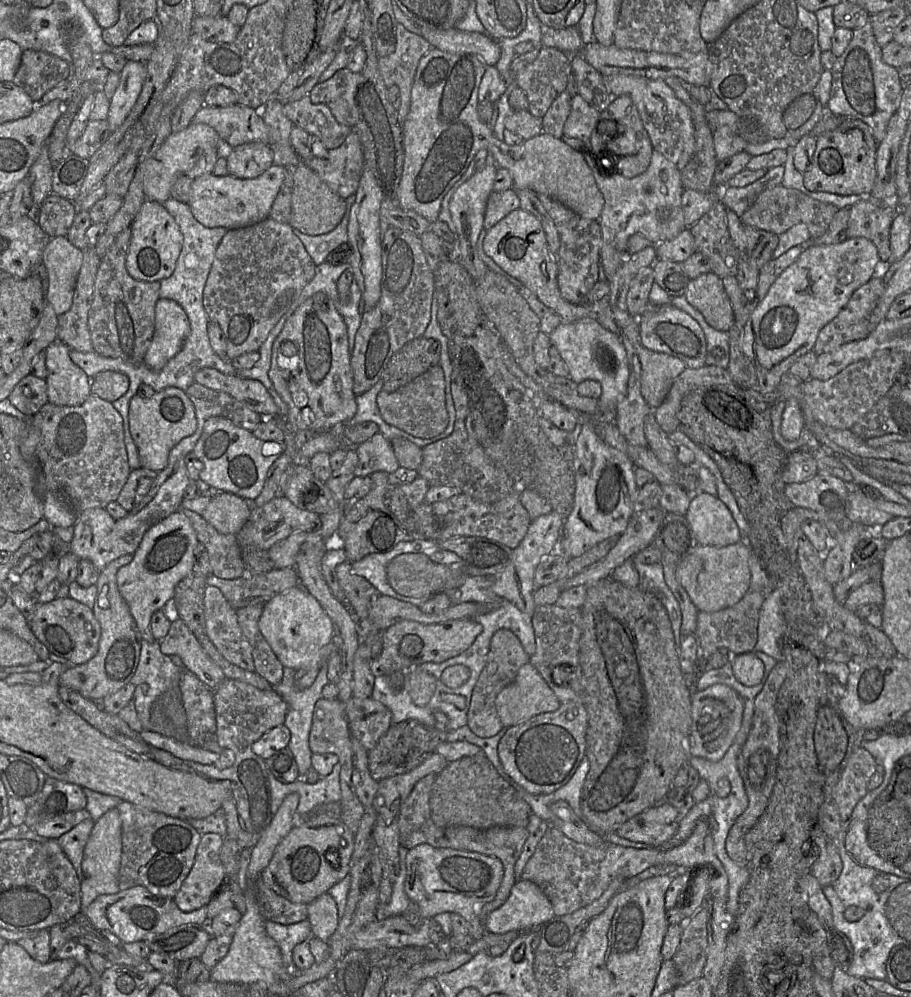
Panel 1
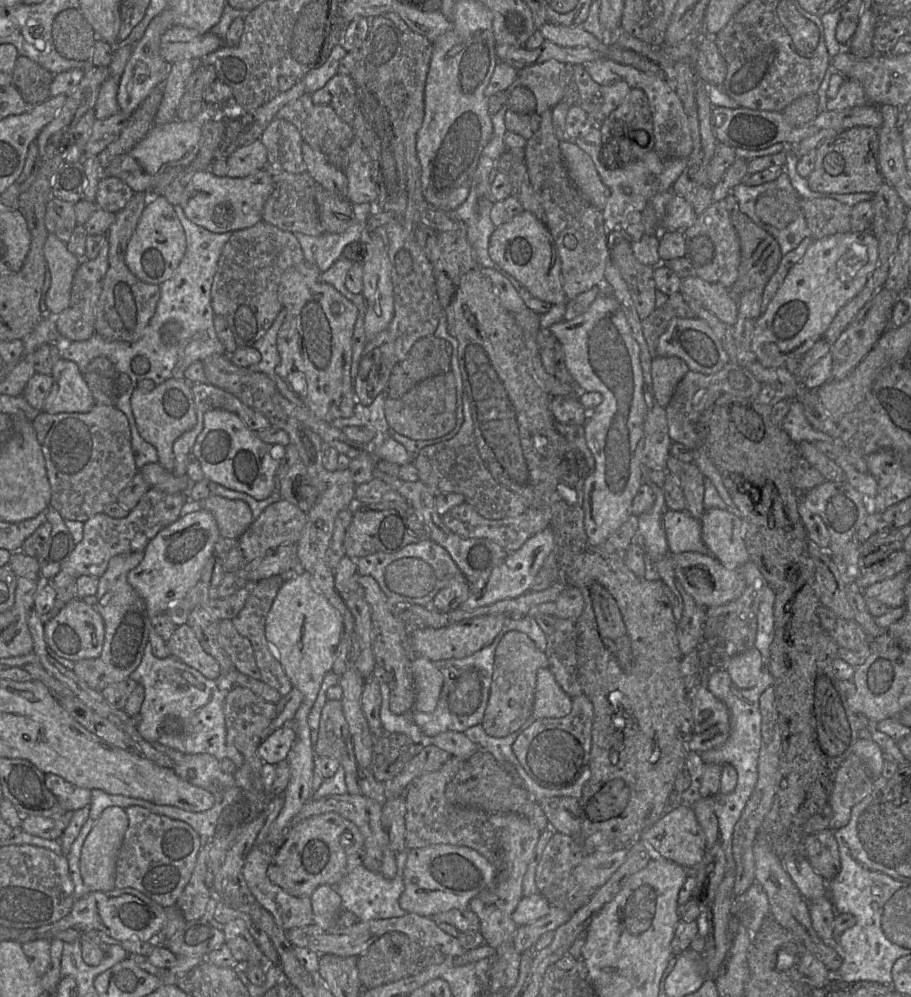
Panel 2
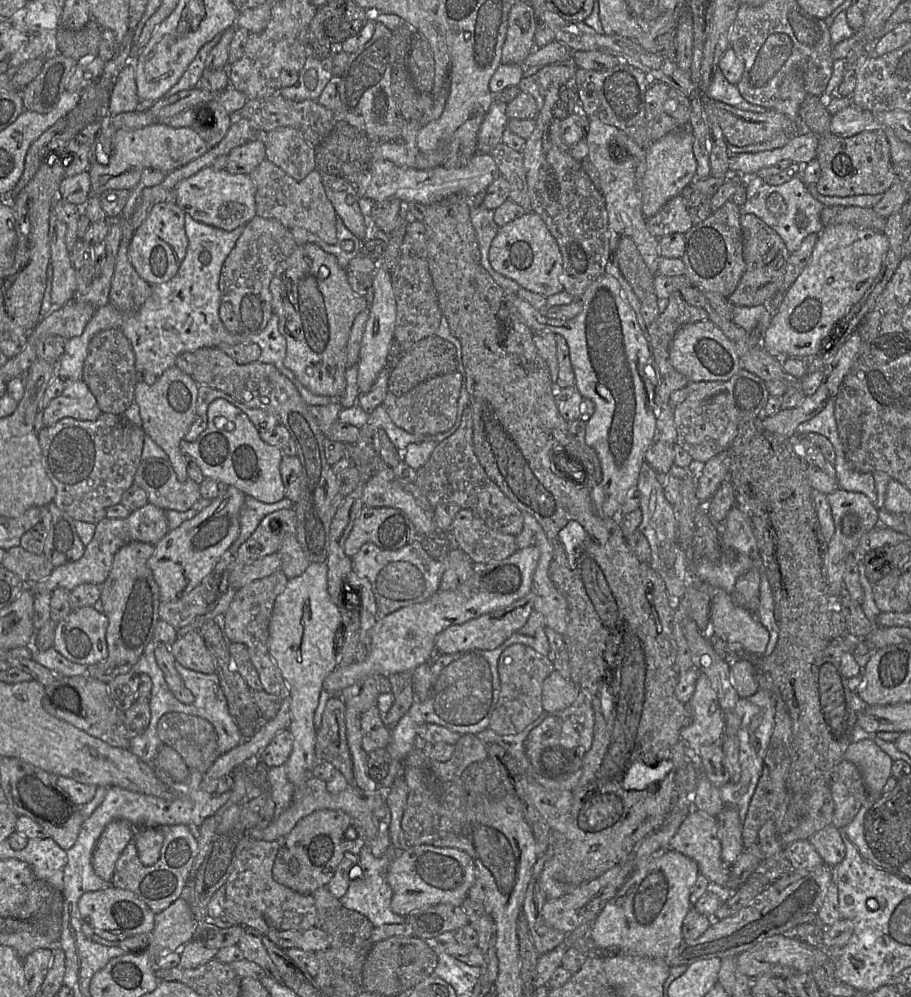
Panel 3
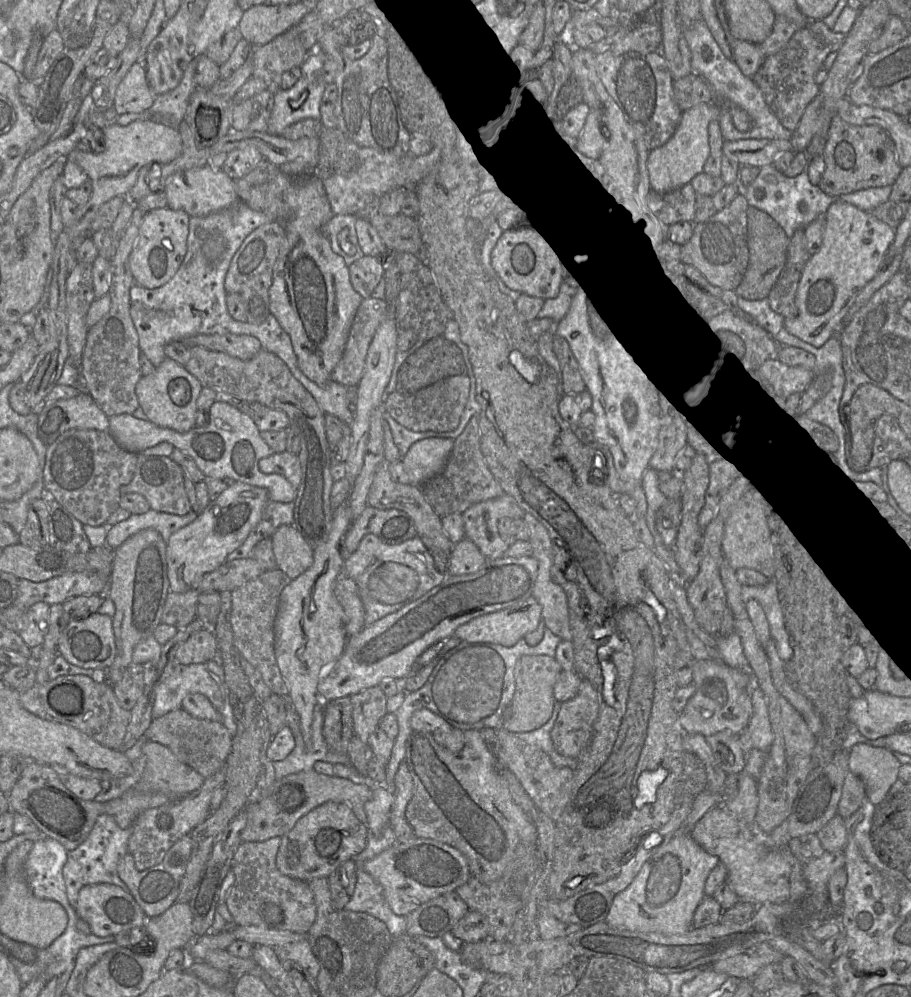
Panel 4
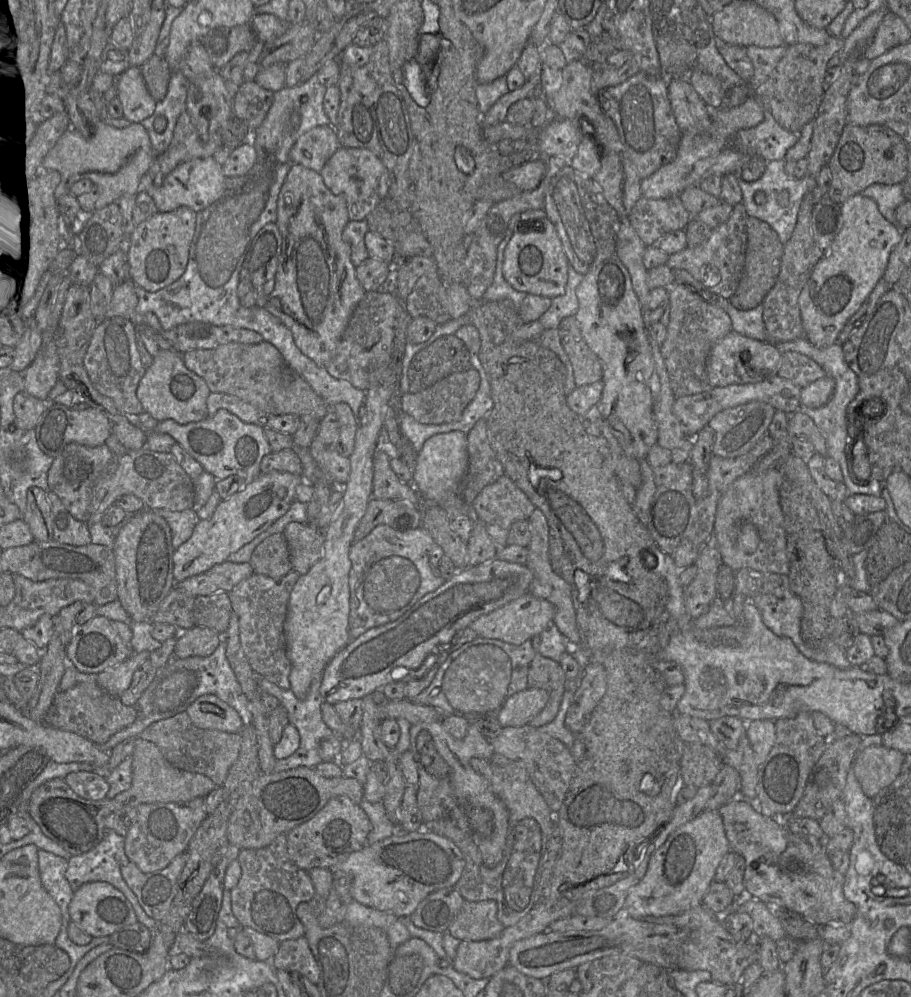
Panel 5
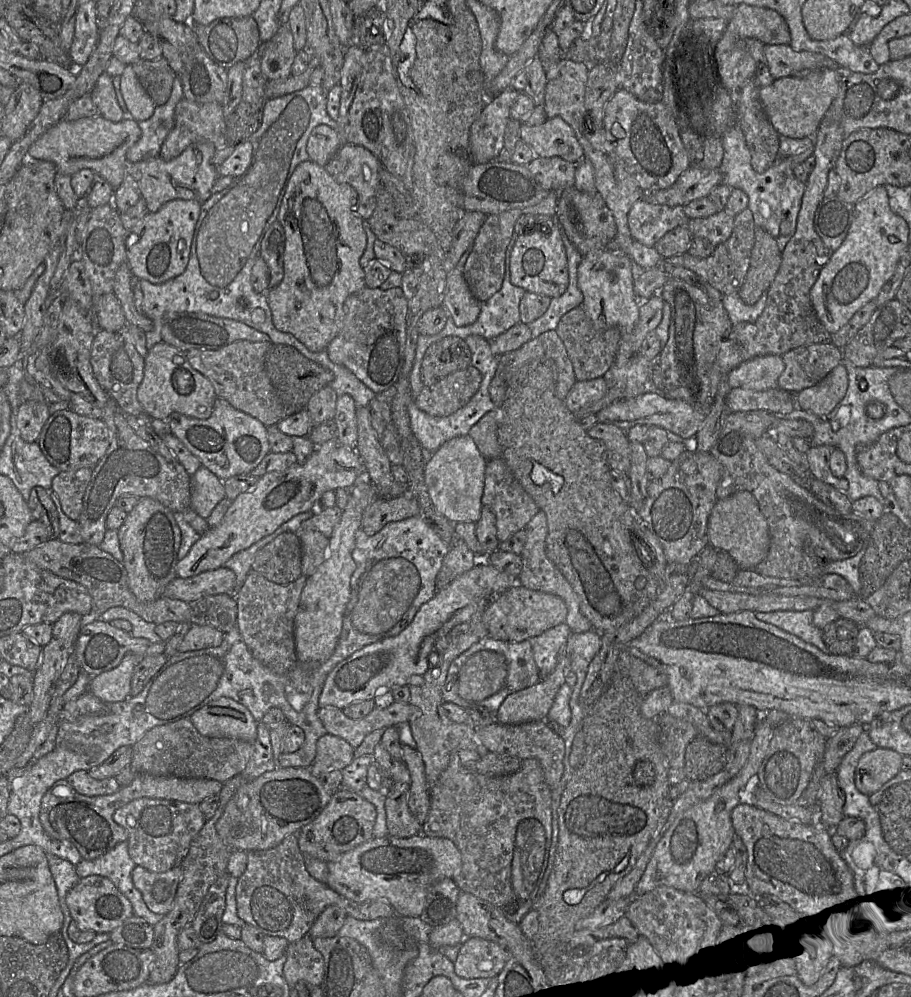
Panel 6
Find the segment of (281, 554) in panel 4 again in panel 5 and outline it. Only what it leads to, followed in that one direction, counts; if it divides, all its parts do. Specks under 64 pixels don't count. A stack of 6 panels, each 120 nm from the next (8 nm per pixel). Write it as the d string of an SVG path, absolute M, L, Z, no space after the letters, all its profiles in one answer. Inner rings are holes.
M291 522L282 534L288 544L292 570L305 575L323 555L324 530L311 524Z

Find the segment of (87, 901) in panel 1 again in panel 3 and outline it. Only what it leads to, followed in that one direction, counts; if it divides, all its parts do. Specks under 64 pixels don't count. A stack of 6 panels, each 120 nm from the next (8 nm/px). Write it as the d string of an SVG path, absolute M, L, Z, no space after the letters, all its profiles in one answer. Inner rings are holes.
M117 819L103 830L92 856L92 866L96 875L106 882L112 882L117 860L136 831L128 821Z

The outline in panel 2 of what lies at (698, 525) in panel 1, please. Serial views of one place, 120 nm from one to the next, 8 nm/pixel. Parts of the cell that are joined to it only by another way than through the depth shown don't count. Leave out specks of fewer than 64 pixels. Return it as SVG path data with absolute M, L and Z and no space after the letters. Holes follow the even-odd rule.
M711 508L700 518L701 537L708 550L729 569L741 568L750 561L745 544L744 522L729 509Z

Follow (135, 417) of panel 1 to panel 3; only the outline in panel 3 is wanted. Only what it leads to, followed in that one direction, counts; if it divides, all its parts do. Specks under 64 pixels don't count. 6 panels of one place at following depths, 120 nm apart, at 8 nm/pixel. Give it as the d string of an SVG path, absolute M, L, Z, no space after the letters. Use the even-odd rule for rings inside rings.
M173 366L157 376L154 384L136 383L134 388L134 402L139 408L141 428L144 434L166 453L167 461L180 482L188 479L180 442L184 440L184 436L196 418L198 386L191 375Z

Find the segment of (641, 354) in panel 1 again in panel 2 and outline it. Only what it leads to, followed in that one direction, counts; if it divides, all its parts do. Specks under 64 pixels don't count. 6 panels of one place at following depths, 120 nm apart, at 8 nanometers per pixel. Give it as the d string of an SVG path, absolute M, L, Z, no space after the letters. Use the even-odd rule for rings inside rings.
M655 356L651 362L651 390L654 399L664 409L669 404L674 390L689 371L680 358Z

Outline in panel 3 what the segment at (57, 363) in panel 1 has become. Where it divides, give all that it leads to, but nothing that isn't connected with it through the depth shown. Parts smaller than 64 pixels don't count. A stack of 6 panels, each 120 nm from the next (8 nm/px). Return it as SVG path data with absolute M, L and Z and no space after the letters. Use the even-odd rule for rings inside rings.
M64 380L62 394L48 404L43 411L43 425L49 427L69 417L80 421L93 421L101 411L97 402L82 380Z

